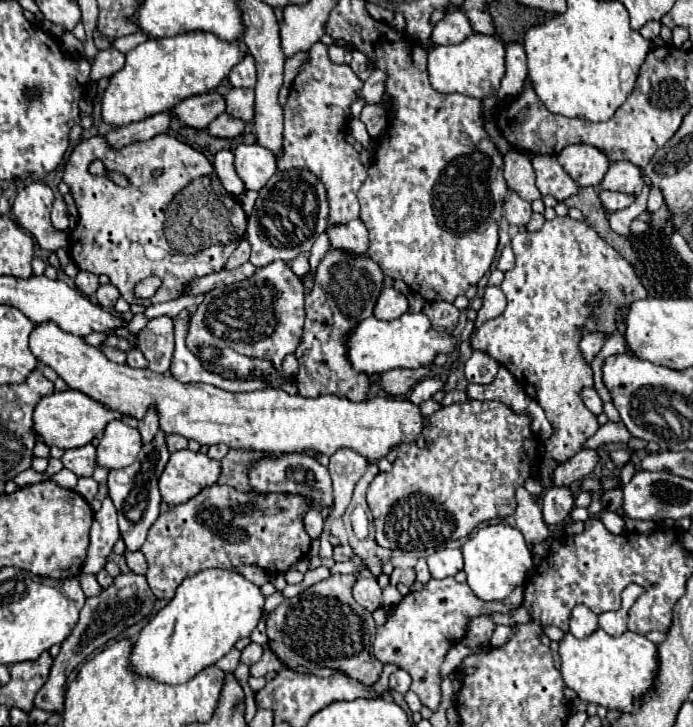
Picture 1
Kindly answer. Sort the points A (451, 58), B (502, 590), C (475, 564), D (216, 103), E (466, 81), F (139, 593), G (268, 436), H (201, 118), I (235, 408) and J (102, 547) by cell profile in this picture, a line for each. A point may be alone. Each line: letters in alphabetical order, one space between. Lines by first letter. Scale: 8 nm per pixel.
A E
B C
D H
F
G I
J

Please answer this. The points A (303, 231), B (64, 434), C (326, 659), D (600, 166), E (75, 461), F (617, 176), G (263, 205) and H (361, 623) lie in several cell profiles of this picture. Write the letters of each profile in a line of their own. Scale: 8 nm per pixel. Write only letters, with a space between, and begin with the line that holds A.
A G
B
C H
D
E
F

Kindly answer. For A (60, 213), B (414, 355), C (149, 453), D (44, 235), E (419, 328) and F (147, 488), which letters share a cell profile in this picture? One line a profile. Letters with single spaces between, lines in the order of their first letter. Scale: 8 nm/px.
A
B E
C F
D

